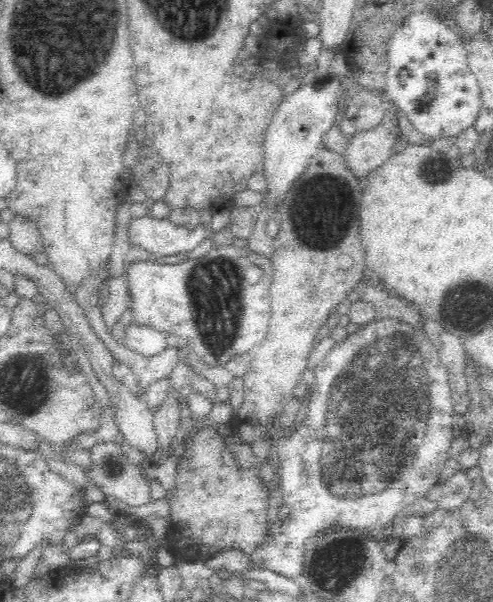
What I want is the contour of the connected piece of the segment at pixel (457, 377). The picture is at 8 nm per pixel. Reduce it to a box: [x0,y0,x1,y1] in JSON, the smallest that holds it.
[425,318,471,416]

